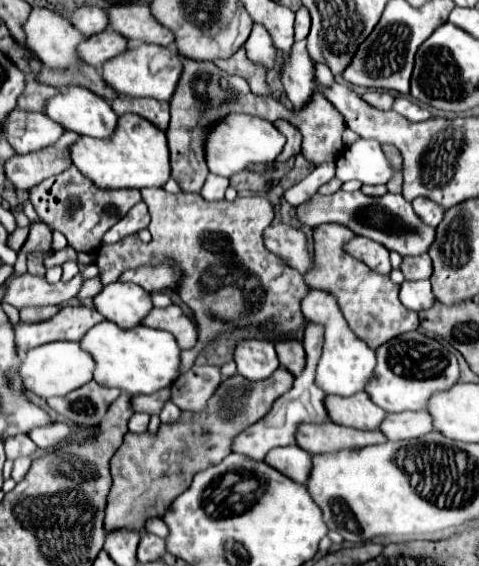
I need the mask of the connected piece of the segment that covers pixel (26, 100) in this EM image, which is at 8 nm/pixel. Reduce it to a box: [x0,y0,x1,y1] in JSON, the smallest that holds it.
[17,79,57,111]

